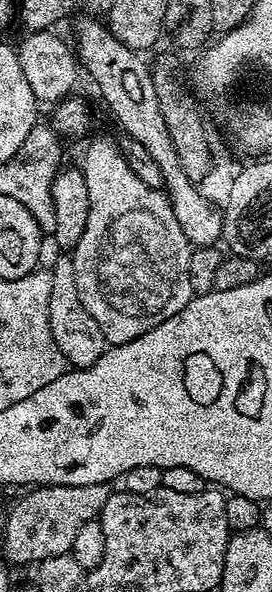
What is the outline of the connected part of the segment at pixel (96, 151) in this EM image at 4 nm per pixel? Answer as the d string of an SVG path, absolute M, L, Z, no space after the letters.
M106 136L92 141L82 156L80 167L84 182L88 182L88 226L84 226L80 242L72 249L76 290L80 290L84 310L96 318L107 345L127 344L140 338L149 328L172 318L172 314L180 314L195 296L188 276L192 245L166 196L136 178L117 143L113 144Z

